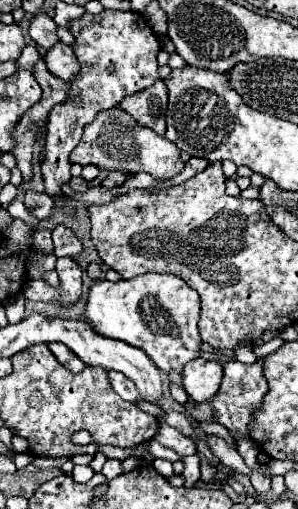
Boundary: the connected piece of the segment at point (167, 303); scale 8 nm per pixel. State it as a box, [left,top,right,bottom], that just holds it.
[83,274,201,372]

